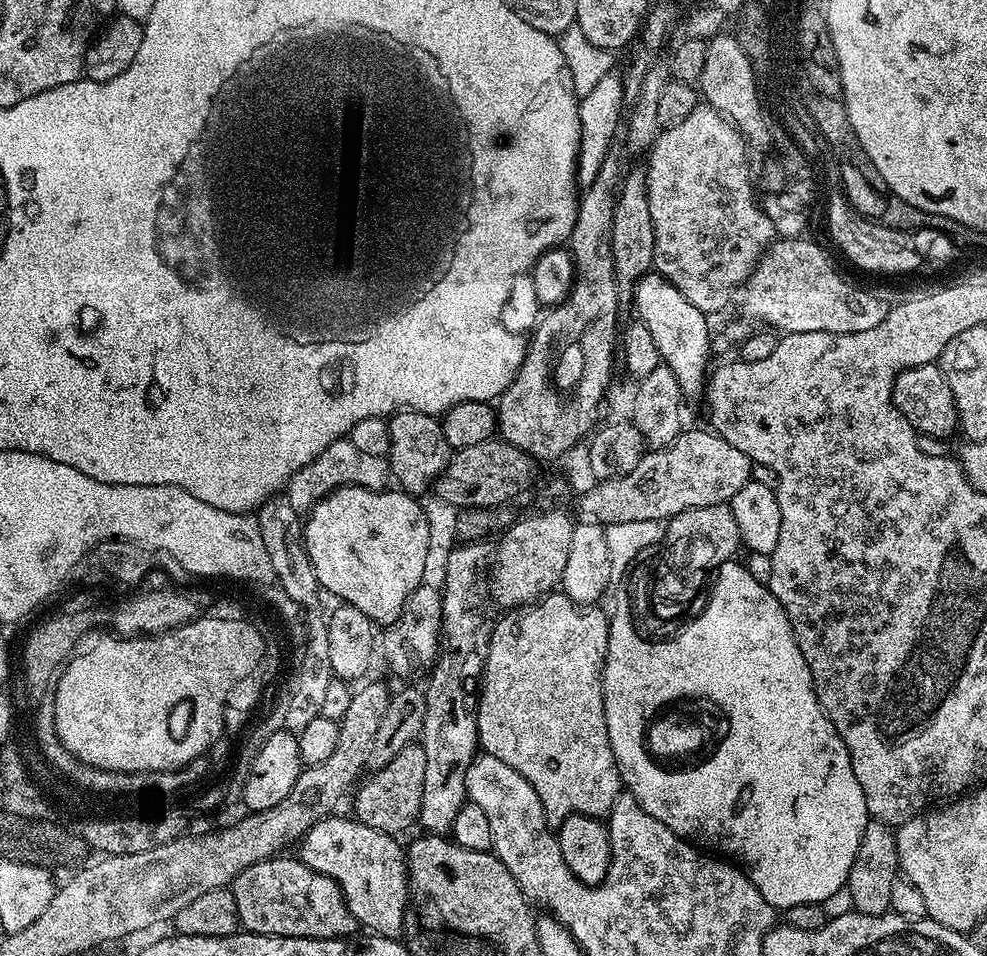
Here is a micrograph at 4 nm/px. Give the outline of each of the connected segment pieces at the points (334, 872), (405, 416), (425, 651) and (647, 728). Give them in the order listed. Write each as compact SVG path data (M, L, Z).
M333 814L316 825L299 841L298 859L310 866L318 874L326 874L344 895L346 906L354 914L356 923L361 929L377 936L399 937L404 930L404 914L408 906L408 873L406 871L406 852L395 835L391 832L374 830L374 826L366 826L355 818Z
M401 410L388 420L392 445L386 457L391 475L401 489L409 494L421 494L435 485L437 477L444 472L454 449L446 442L444 425L437 417L421 412Z
M431 582L419 584L410 594L404 613L382 632L382 652L388 668L396 676L420 676L431 669L440 655L442 643L442 592Z
M736 563L720 565L715 573L716 585L712 592L710 588L704 609L697 620L690 622L690 627L676 644L648 648L648 644L640 644L640 640L632 636L628 620L610 620L608 655L604 662L604 717L610 746L623 787L632 793L646 814L658 818L658 822L662 822L677 836L691 838L693 841L705 840L708 844L717 844L720 848L729 848L744 856L745 862L752 864L746 868L747 876L772 908L787 910L799 904L819 904L847 885L848 872L856 860L864 828L870 823L868 807L862 786L852 769L848 747L836 733L828 713L821 709L820 699L812 686L812 671L804 663L804 655L796 645L796 636L792 633L792 624L783 606L767 584L755 581L743 563Z

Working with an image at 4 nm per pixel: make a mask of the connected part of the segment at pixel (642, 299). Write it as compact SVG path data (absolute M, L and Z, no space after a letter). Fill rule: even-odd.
M655 270L636 283L635 304L640 311L637 312L639 320L654 337L654 346L658 346L661 361L670 366L670 370L674 370L674 378L678 378L681 389L696 388L699 384L701 387L709 371L708 356L712 352L712 336L708 332L709 317L698 310L698 306L686 302L679 290Z

